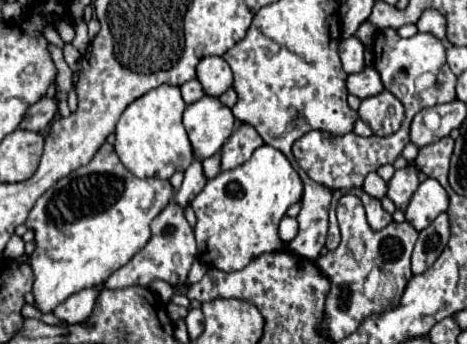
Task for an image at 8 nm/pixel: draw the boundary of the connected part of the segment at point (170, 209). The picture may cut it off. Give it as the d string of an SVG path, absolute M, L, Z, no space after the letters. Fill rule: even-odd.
M171 201L155 217L155 221L151 223L151 239L145 245L145 249L141 249L127 265L123 265L121 269L117 269L105 281L107 289L123 289L123 287L131 287L131 285L143 285L143 287L147 287L155 277L163 279L163 281L167 281L171 285L183 283L187 279L191 263L197 257L197 245L195 245L193 229L189 227L189 223L187 223L187 219L183 215L183 209ZM155 221L159 221L159 223L155 225Z

